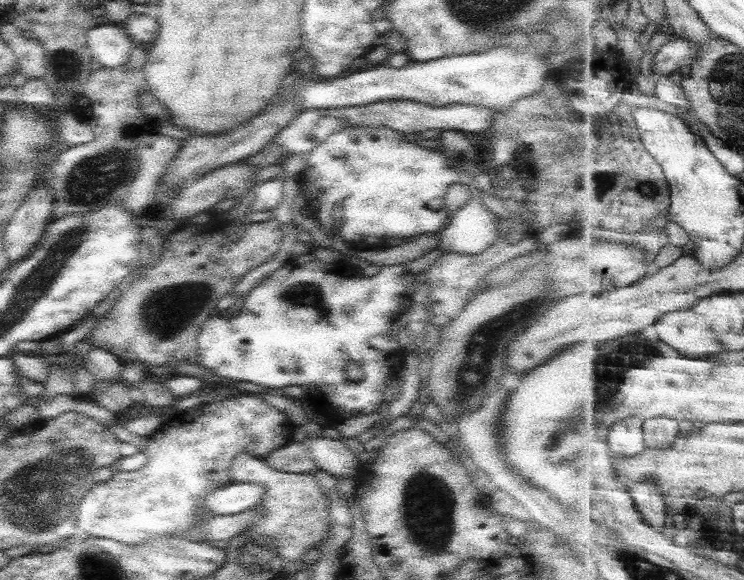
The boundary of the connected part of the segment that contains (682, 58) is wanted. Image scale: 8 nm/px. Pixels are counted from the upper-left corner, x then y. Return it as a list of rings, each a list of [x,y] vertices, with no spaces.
[[[672,37],[653,56],[651,65],[651,77],[654,80],[667,76],[683,66],[691,66],[698,58],[698,44],[691,39],[679,39]]]

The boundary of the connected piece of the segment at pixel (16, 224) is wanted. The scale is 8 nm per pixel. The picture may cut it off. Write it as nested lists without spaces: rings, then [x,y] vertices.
[[[35,187],[11,214],[3,229],[3,250],[8,262],[23,261],[36,247],[53,213],[54,196],[50,187]]]

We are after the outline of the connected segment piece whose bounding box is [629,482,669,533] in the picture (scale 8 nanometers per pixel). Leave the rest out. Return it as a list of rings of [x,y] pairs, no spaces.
[[[638,482],[629,491],[635,500],[637,510],[643,514],[644,521],[655,530],[665,533],[663,528],[669,518],[668,507],[665,506],[665,500],[663,500],[661,492],[657,490],[657,486],[647,484],[647,482],[645,484]]]

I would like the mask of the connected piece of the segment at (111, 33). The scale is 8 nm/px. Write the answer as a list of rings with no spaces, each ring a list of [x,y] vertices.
[[[104,20],[86,32],[86,43],[92,60],[105,68],[117,68],[128,61],[135,46],[122,25]]]

